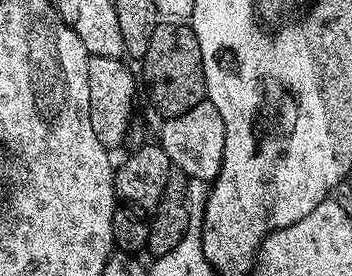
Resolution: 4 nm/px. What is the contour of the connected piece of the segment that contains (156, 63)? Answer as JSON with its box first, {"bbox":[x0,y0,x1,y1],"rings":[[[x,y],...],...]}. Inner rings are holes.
{"bbox":[142,20,206,118],"rings":[[[165,20],[157,23],[154,35],[150,35],[150,47],[146,47],[142,65],[143,88],[144,85],[148,88],[148,97],[161,113],[161,118],[177,117],[206,100],[206,71],[202,67],[202,51],[191,24]]]}

